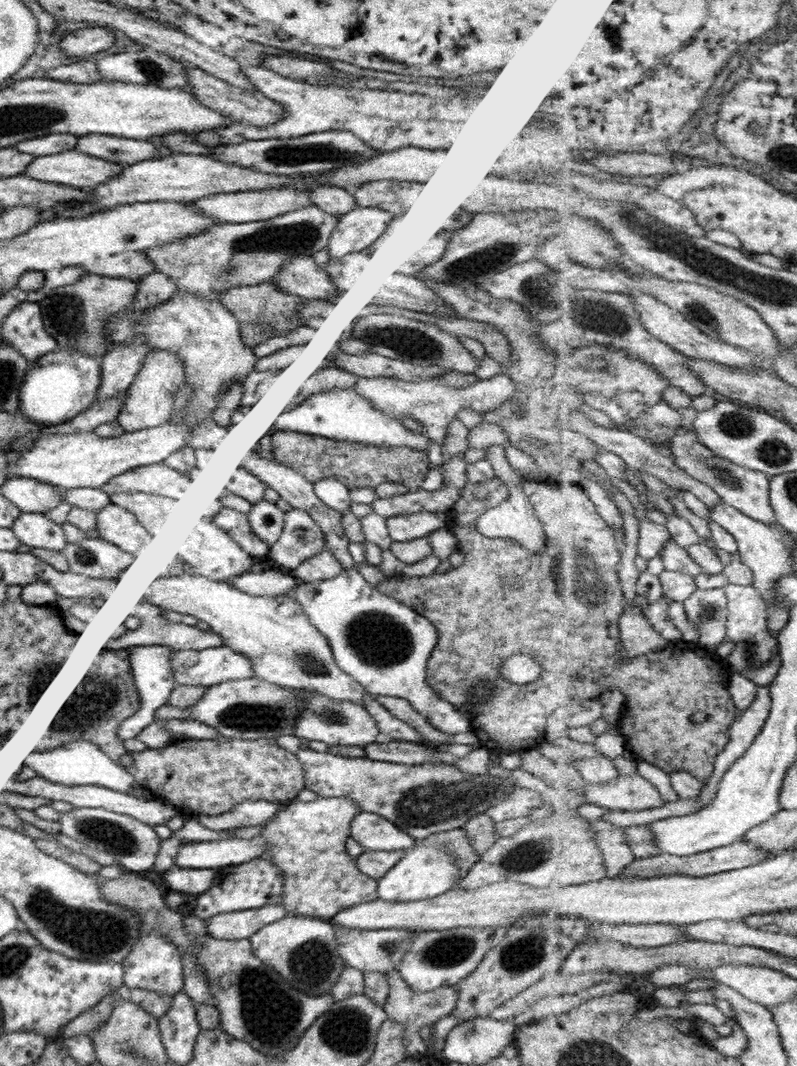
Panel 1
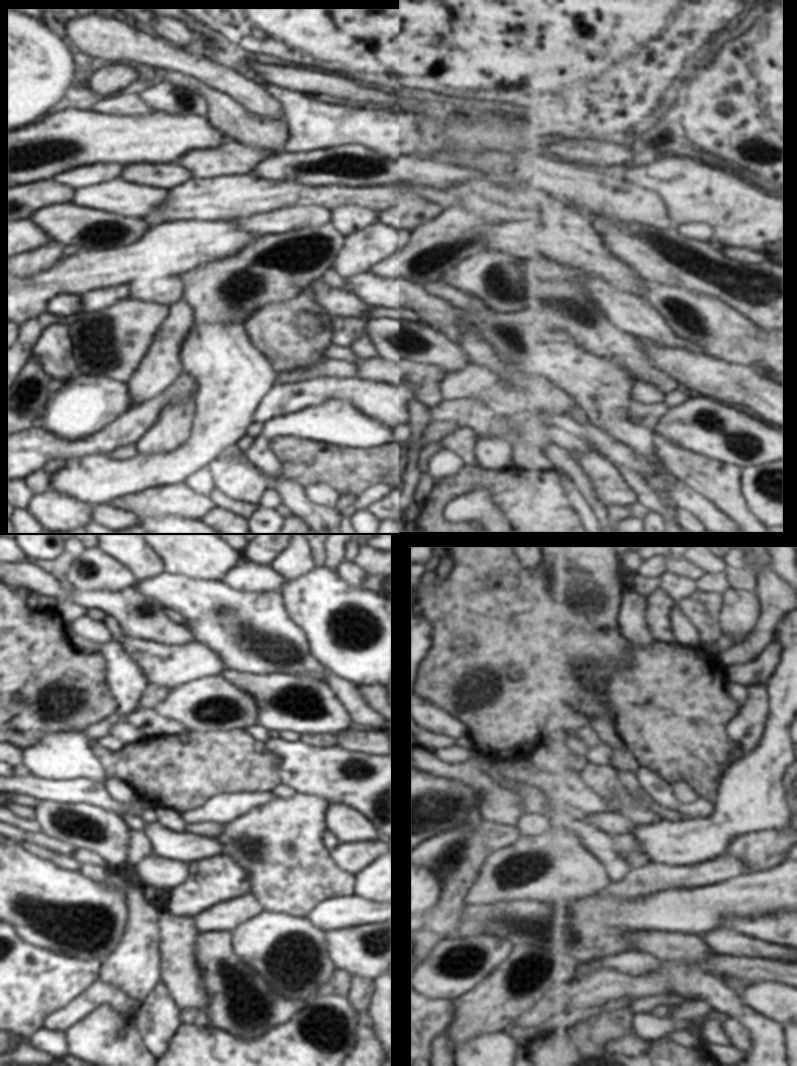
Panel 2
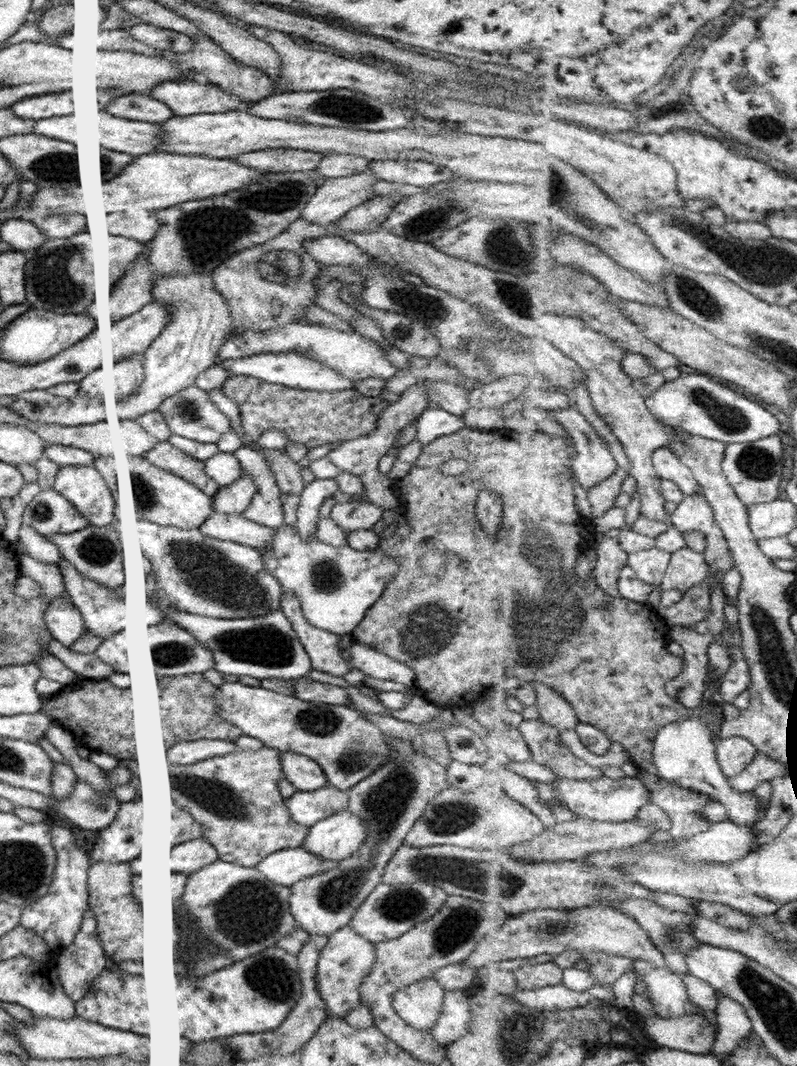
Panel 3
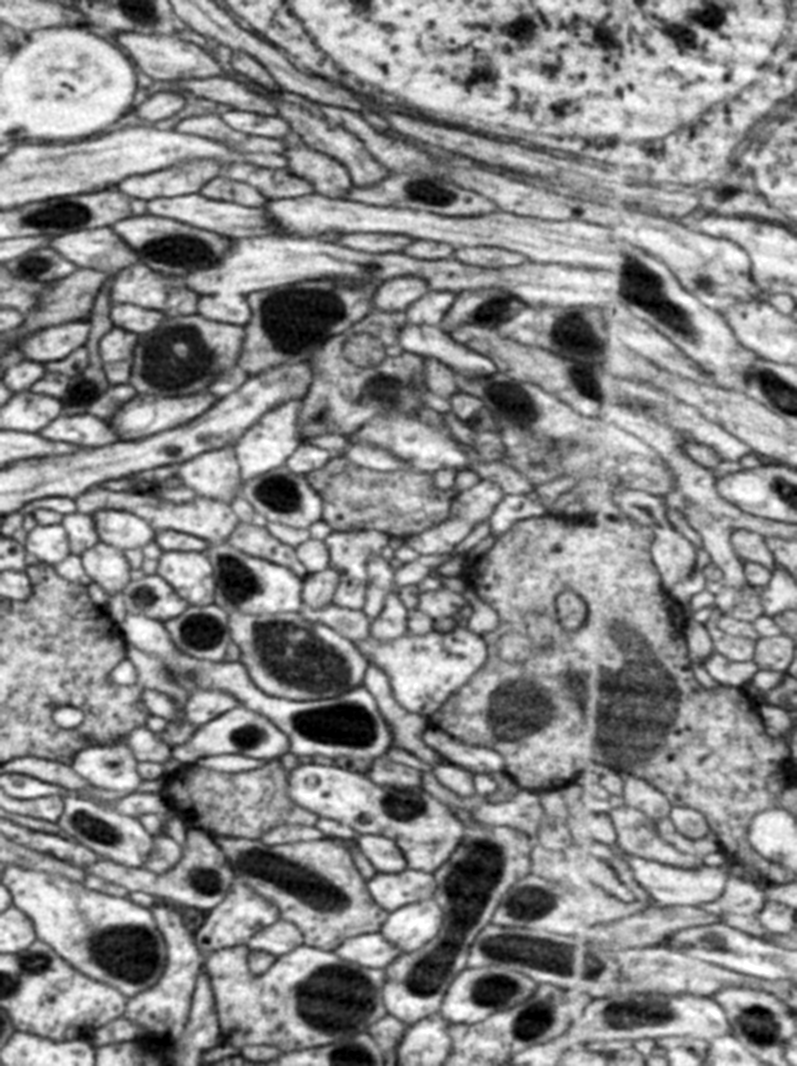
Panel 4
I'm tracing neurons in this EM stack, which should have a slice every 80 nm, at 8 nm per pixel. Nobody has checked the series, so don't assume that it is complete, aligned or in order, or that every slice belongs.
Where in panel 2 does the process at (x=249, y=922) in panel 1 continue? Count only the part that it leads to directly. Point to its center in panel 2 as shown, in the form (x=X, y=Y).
(x=223, y=917)

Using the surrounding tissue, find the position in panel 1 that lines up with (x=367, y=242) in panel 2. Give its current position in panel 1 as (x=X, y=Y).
(x=352, y=229)

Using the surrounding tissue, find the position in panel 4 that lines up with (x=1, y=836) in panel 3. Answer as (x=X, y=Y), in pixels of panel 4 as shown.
(x=112, y=917)

